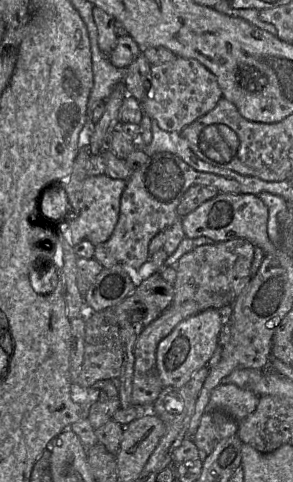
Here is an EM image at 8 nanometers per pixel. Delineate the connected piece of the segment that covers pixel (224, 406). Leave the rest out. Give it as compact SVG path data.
M220 384L210 395L205 412L223 411L238 423L253 413L258 404L258 395L234 384Z

